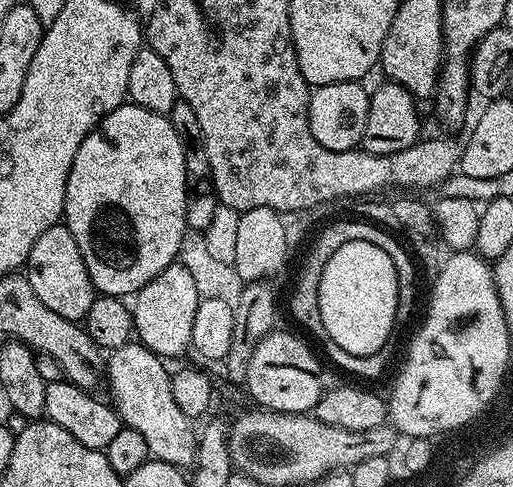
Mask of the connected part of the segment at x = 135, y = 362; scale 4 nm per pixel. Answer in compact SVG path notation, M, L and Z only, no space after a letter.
M139 342L113 348L106 360L106 388L108 384L112 391L111 403L123 427L138 430L138 434L146 438L149 457L188 470L196 463L198 432L195 427L192 429L193 421L182 414L178 402L174 402L174 393L170 390L172 372L164 364L167 363L161 357Z

